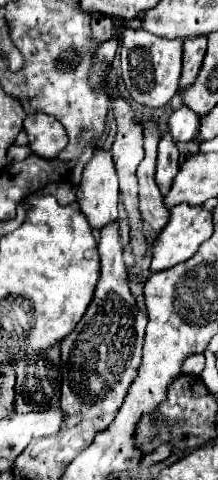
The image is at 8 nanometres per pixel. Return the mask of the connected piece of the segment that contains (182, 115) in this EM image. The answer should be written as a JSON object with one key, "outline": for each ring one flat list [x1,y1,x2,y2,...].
{"outline":[[181,106,179,110,175,110,171,114,169,130,171,130,173,140,191,142,197,136,197,130,199,130,199,116,191,108]]}

